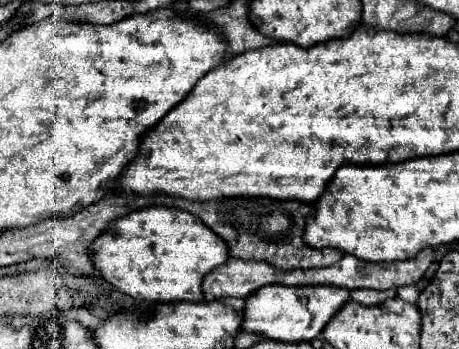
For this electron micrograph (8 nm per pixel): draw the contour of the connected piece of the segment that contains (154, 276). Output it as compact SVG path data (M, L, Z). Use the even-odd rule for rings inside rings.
M145 207L139 211L131 211L129 215L113 221L107 231L103 231L91 245L89 255L93 267L97 267L99 275L111 283L117 291L133 297L135 301L201 301L201 279L217 265L223 265L227 257L227 245L195 215L175 209L175 207Z

